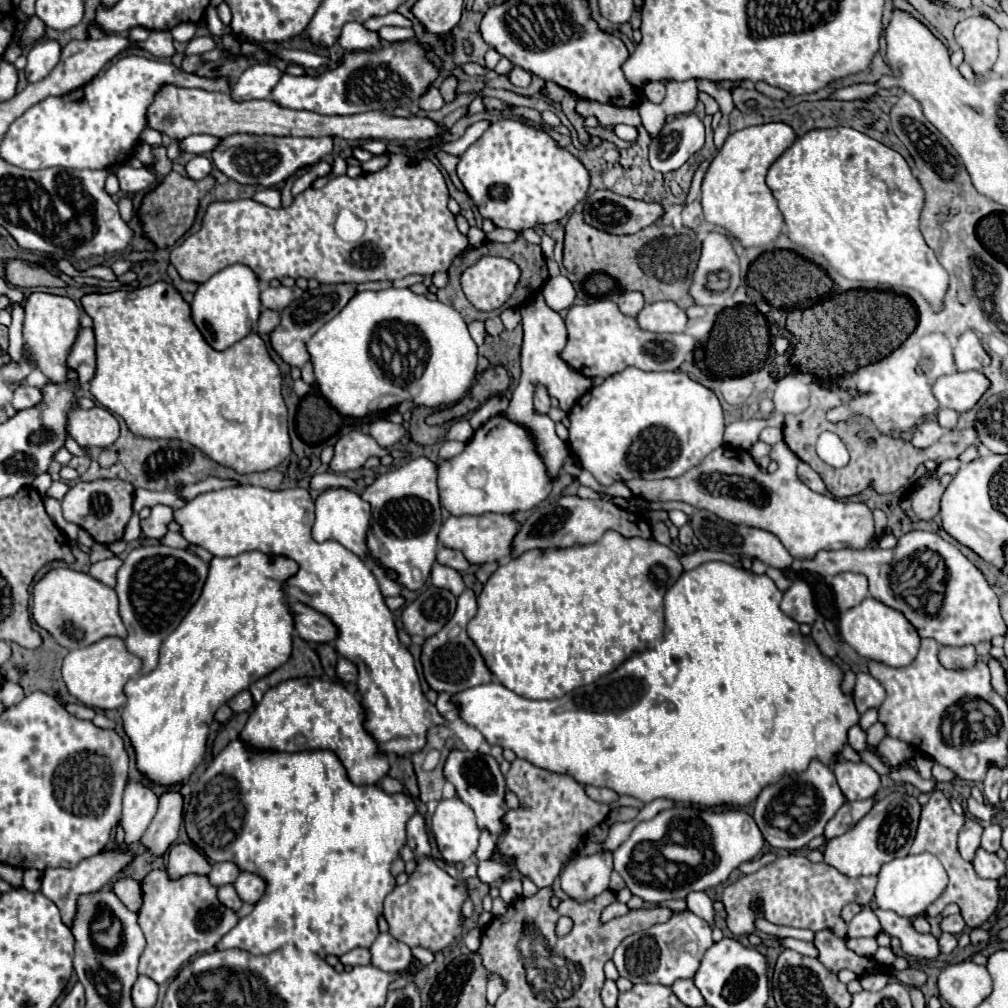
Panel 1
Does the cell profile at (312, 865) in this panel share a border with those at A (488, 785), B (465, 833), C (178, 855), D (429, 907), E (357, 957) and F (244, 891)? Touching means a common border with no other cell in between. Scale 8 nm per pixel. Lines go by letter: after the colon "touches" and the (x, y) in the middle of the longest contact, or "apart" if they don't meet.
A: apart
B: apart
C: touches (202, 853)
D: touches (385, 898)
E: touches (353, 948)
F: touches (259, 877)

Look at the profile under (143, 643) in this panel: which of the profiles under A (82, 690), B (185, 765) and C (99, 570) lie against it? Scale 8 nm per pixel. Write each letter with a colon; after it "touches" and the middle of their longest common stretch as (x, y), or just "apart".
A: touches (135, 655)
B: touches (178, 623)
C: touches (116, 573)

